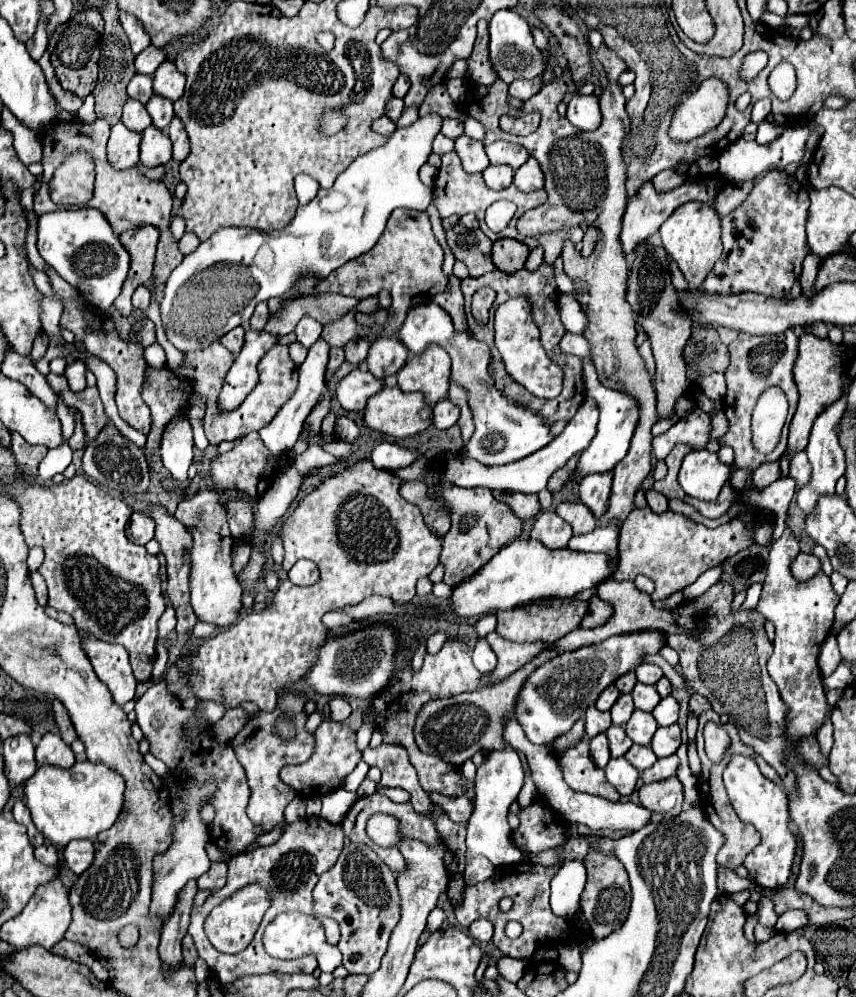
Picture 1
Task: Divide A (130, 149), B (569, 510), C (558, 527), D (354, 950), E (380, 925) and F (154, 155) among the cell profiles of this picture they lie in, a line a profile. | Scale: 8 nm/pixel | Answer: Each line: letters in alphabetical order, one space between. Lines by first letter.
A
B
C
D E
F

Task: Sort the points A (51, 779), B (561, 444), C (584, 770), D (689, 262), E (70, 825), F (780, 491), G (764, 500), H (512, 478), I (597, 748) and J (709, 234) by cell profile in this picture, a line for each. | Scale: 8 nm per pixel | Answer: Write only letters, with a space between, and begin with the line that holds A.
A E
B H
C
D J
F G
I

